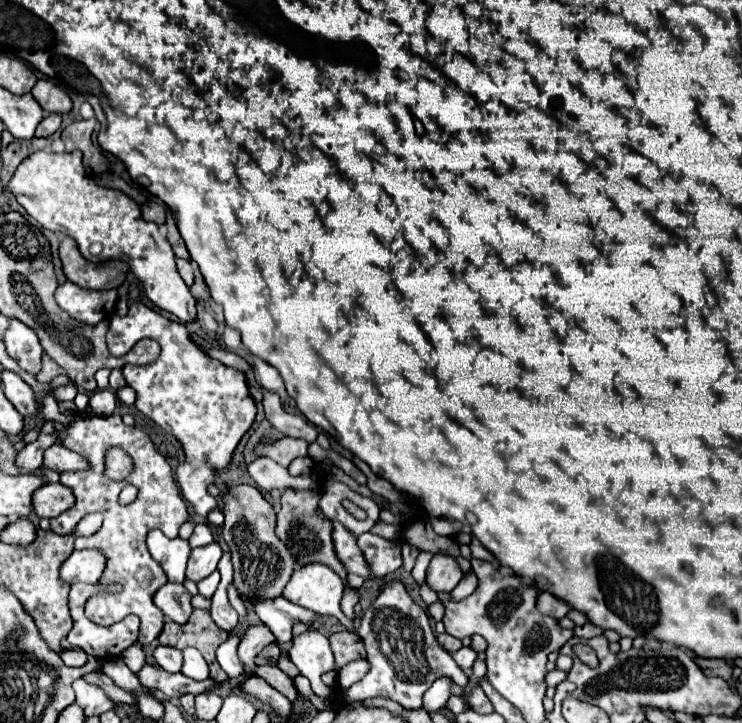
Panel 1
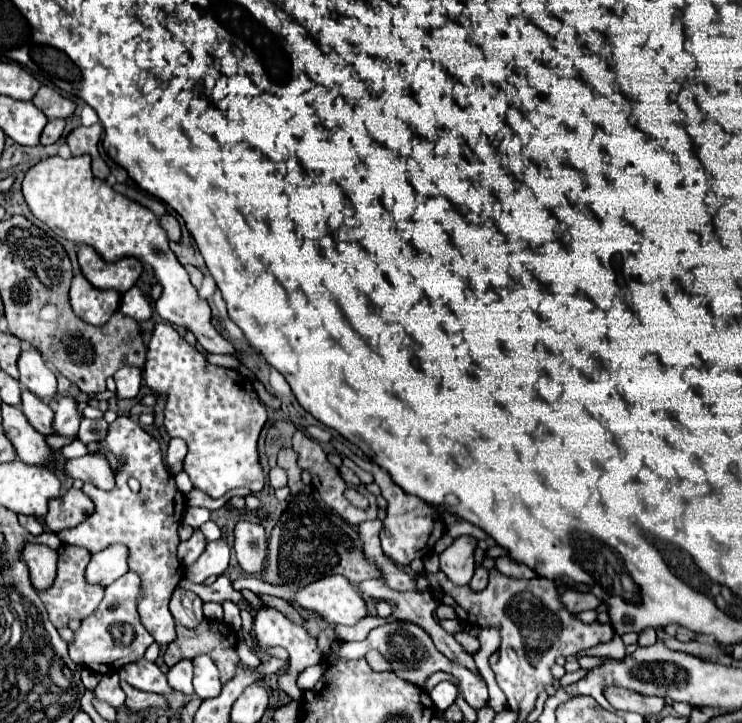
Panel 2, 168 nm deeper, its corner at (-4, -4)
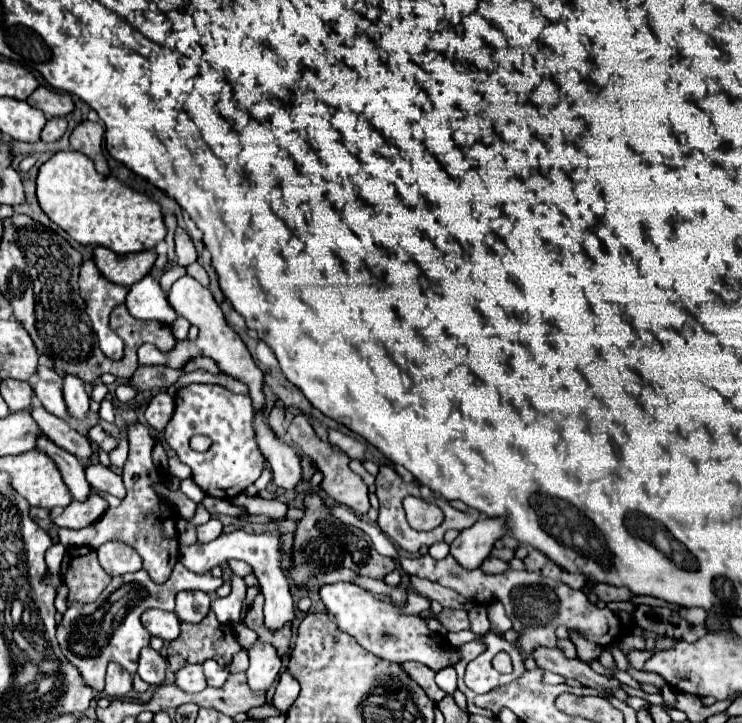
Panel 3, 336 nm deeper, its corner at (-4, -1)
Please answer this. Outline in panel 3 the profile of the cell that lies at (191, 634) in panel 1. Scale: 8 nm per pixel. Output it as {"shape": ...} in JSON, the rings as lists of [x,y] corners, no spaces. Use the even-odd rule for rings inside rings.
{"shape":[[[208,614],[200,624],[182,622],[180,628],[180,638],[172,640],[168,646],[168,664],[172,672],[186,664],[202,664],[206,658],[228,666],[232,656],[240,652],[234,630],[222,630],[214,614]]]}

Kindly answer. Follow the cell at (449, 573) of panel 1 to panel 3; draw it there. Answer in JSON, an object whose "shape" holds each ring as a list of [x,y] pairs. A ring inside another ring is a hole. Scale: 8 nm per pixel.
{"shape":[[[482,518],[474,526],[462,530],[456,540],[450,544],[450,554],[464,568],[478,568],[490,554],[492,544],[506,534],[502,518]]]}

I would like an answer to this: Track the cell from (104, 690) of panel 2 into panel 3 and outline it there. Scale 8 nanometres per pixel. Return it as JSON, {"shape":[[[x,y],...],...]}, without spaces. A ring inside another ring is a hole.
{"shape":[[[108,664],[106,670],[106,686],[102,696],[108,698],[120,698],[126,696],[132,690],[132,674],[128,670],[122,670],[118,664]]]}

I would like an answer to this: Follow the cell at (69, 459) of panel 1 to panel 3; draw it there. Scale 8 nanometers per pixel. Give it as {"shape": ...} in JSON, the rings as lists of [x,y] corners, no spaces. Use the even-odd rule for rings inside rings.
{"shape":[[[100,462],[90,464],[86,468],[86,480],[88,480],[90,486],[94,486],[94,488],[98,488],[102,492],[108,492],[112,496],[118,496],[118,498],[126,496],[126,488],[122,484],[120,474],[116,474],[112,468],[106,468]]]}

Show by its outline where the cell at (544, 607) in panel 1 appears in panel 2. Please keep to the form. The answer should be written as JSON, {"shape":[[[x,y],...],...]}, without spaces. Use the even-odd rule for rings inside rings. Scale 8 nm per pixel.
{"shape":[[[568,589],[568,591],[562,593],[562,603],[568,607],[568,611],[572,611],[574,615],[578,615],[580,611],[596,609],[602,601],[596,595],[592,595],[592,593],[580,593],[580,591]]]}

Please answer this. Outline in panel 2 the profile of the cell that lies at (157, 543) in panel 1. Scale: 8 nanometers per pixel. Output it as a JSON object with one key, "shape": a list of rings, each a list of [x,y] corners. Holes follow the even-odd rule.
{"shape":[[[196,529],[196,531],[192,533],[192,539],[182,541],[182,543],[178,545],[178,559],[180,559],[184,565],[190,565],[190,563],[194,563],[194,561],[202,555],[204,549],[206,549],[206,537]]]}

